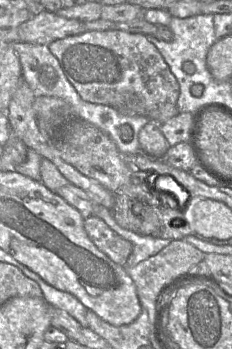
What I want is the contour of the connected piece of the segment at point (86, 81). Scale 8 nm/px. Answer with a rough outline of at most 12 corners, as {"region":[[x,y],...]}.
{"region":[[86,31],[47,46],[84,100],[136,96],[160,124],[178,82],[144,34]]}

